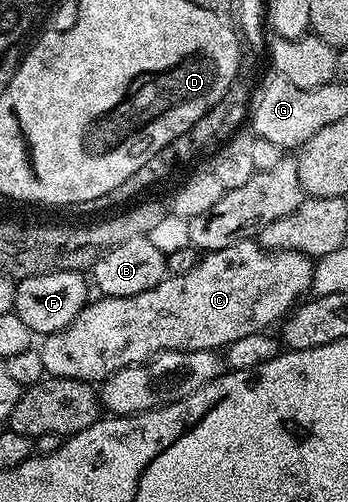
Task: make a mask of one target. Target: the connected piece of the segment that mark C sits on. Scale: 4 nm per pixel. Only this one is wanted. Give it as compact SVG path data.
M258 240L238 241L233 247L221 247L221 251L203 253L199 264L185 275L166 276L157 287L141 291L132 297L104 297L99 301L88 300L77 319L56 333L46 334L43 345L38 346L41 363L45 363L45 374L49 377L81 379L102 383L130 365L139 365L167 349L173 351L197 351L198 349L222 350L245 335L270 330L271 324L282 322L296 303L311 288L315 261L303 253L276 249L268 251Z

